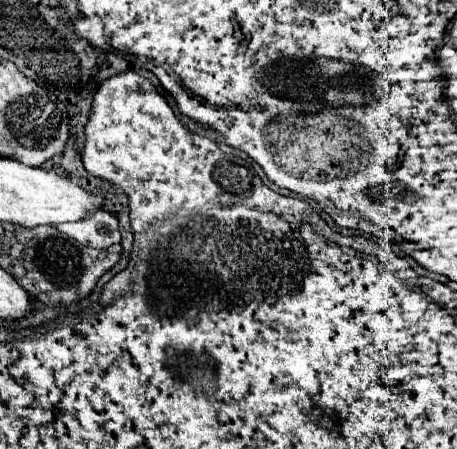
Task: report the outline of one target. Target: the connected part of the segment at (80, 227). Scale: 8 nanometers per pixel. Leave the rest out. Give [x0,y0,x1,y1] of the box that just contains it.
[55,210,121,250]

